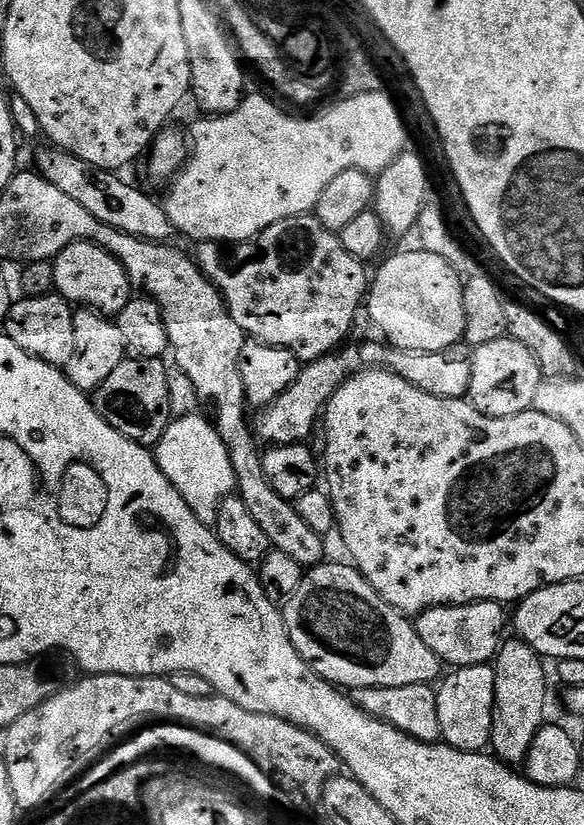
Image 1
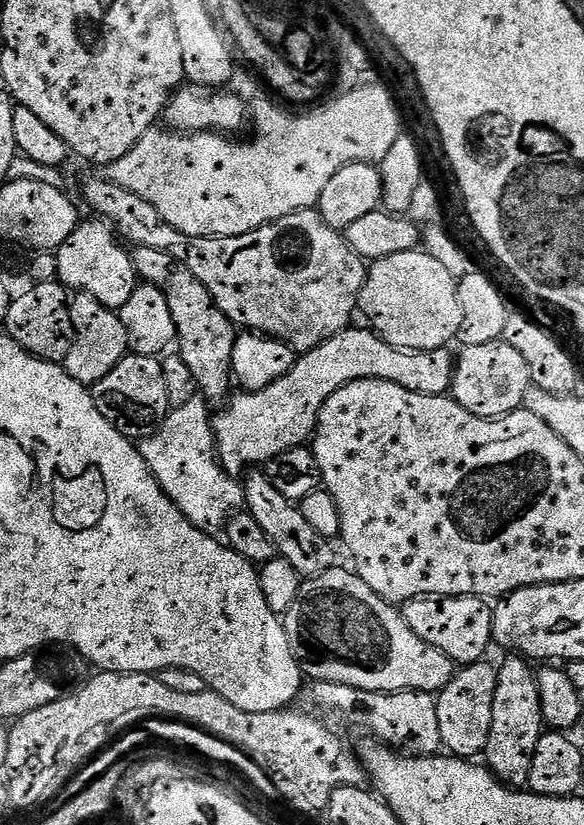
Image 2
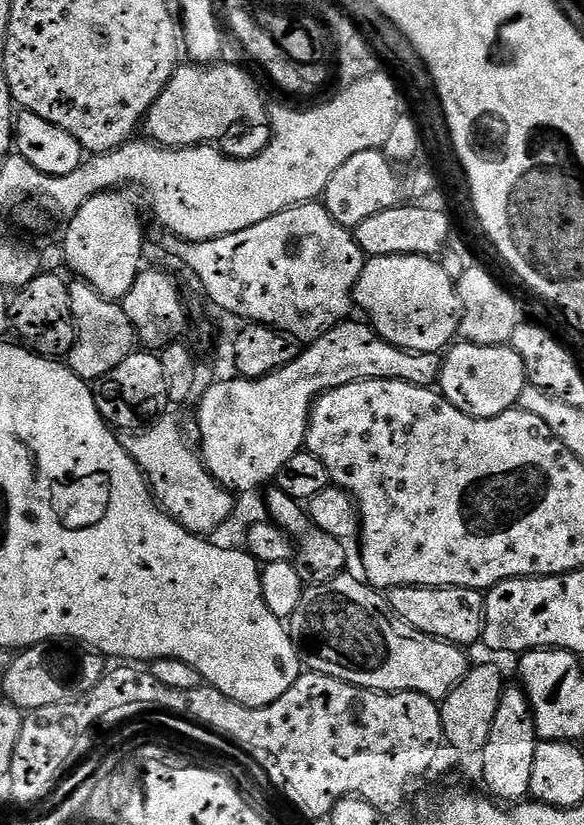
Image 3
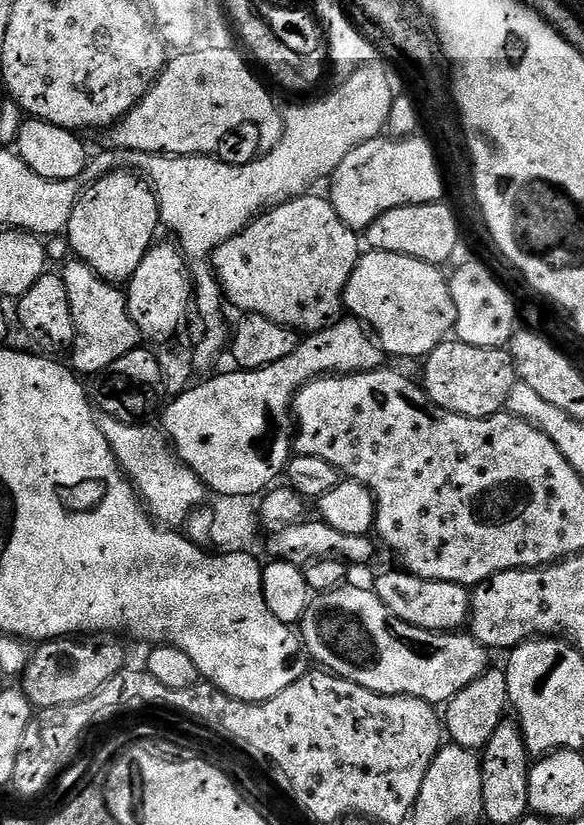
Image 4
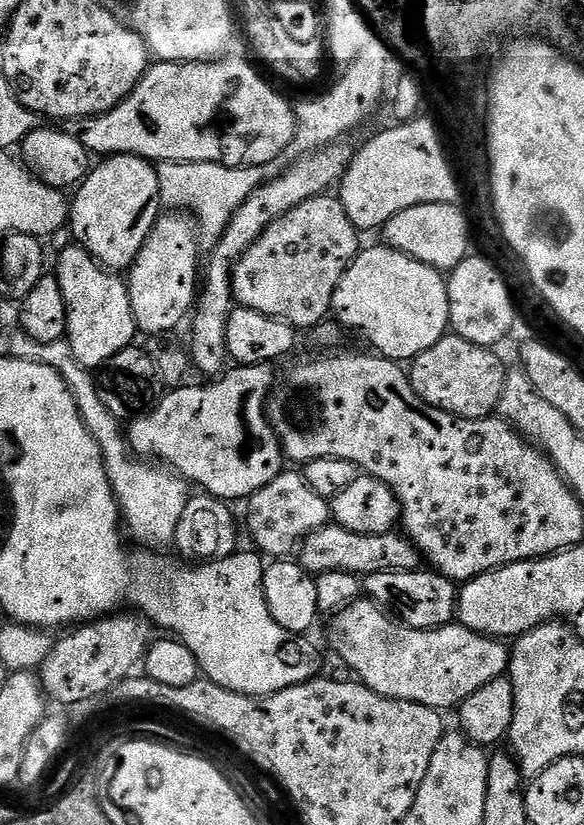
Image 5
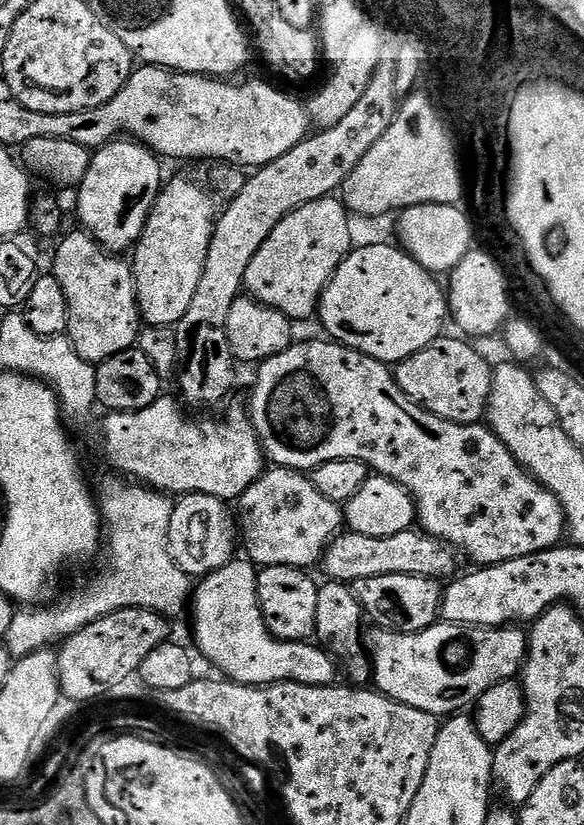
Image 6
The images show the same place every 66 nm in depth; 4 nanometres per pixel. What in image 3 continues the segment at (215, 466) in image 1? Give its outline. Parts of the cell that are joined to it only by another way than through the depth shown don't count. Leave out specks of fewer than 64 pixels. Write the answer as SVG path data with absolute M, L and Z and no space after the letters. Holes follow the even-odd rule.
M161 418L148 425L147 428L139 429L135 434L123 437L124 448L138 462L138 466L144 471L144 477L152 488L152 495L168 515L172 516L181 526L189 532L197 534L211 534L216 527L221 526L231 516L235 508L236 496L228 489L221 486L210 474L205 466L199 451L190 441L184 437L184 432L169 418Z

